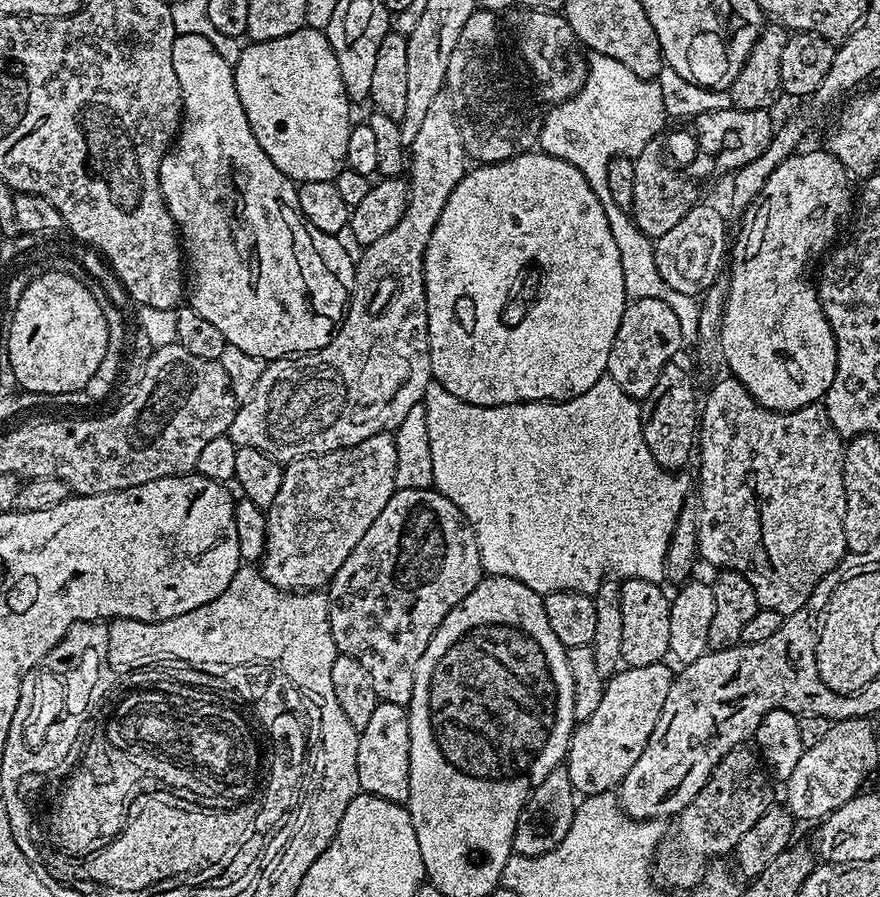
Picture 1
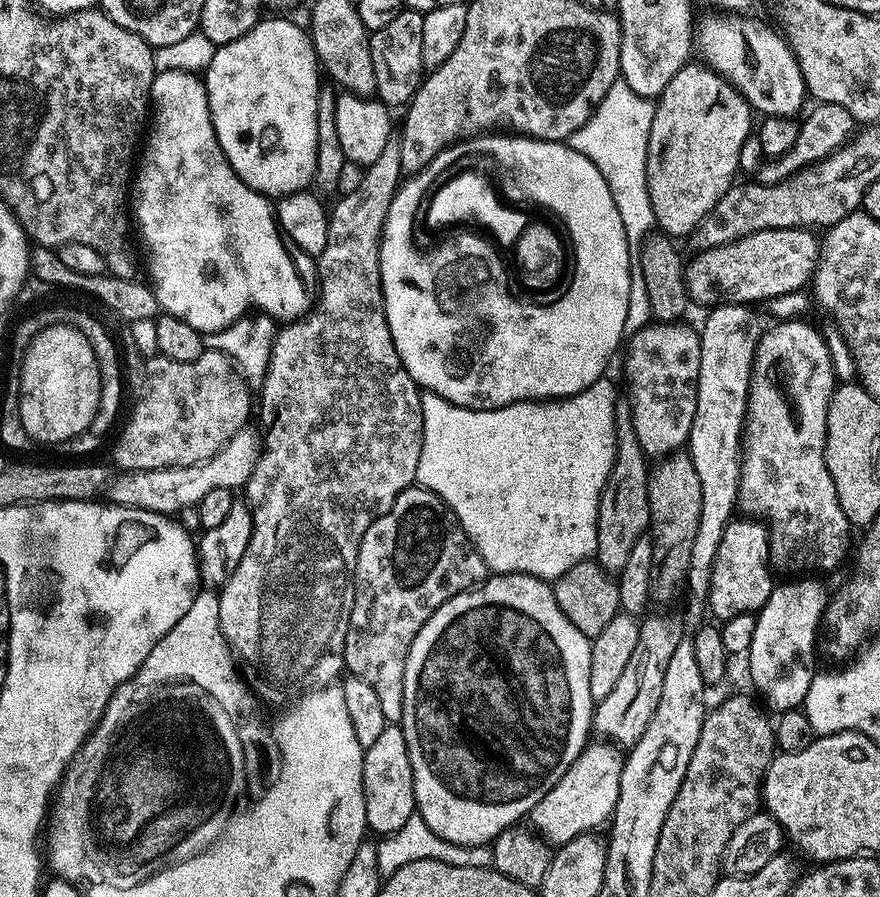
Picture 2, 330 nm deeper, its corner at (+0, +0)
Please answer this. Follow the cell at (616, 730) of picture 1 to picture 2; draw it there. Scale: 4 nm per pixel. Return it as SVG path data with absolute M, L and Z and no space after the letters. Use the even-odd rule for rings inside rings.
M592 742L584 747L570 770L566 770L566 774L556 785L532 807L530 821L540 831L541 838L549 840L552 846L559 846L591 833L596 830L592 828L611 817L618 800L622 758L616 754L617 749L611 743L598 743L602 744Z

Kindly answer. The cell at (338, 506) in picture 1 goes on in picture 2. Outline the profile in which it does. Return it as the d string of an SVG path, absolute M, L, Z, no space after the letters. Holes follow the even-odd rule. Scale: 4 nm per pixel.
M389 142L386 150L373 164L363 169L362 182L353 192L343 193L328 218L328 241L318 258L320 264L316 272L320 275L320 297L315 297L314 307L307 313L304 325L296 332L292 341L281 339L272 354L272 367L263 382L264 404L272 408L272 421L268 424L268 433L262 436L262 447L256 457L256 465L246 485L246 503L252 514L252 533L246 546L246 554L242 554L242 562L234 570L234 574L219 589L220 598L220 630L233 653L248 652L252 656L252 640L288 640L288 664L305 664L308 668L300 668L300 672L316 670L324 660L324 655L332 648L332 639L342 632L342 621L346 616L346 605L350 600L350 585L354 580L354 565L358 558L358 550L366 530L408 488L416 484L418 458L422 458L422 438L424 423L422 422L421 389L412 381L410 374L400 364L400 355L390 338L390 326L384 313L384 291L380 285L380 235L384 232L384 219L390 210L390 202L396 197L402 183L402 158L399 143Z

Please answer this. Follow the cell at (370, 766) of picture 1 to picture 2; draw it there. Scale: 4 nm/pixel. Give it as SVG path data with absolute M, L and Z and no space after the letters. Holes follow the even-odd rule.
M400 724L385 726L374 746L365 748L362 783L366 802L366 822L371 831L391 834L413 816L412 763L406 746L404 729Z

